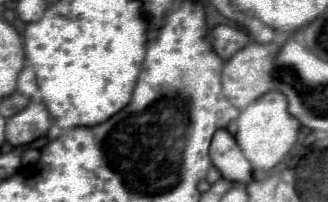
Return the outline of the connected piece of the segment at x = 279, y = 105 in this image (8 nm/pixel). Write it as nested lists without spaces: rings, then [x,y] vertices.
[[[269,91],[265,93],[265,97],[259,97],[253,105],[241,111],[241,115],[235,121],[235,139],[239,149],[255,169],[269,171],[291,151],[299,135],[299,127],[301,123],[287,109],[285,95],[277,91]]]

